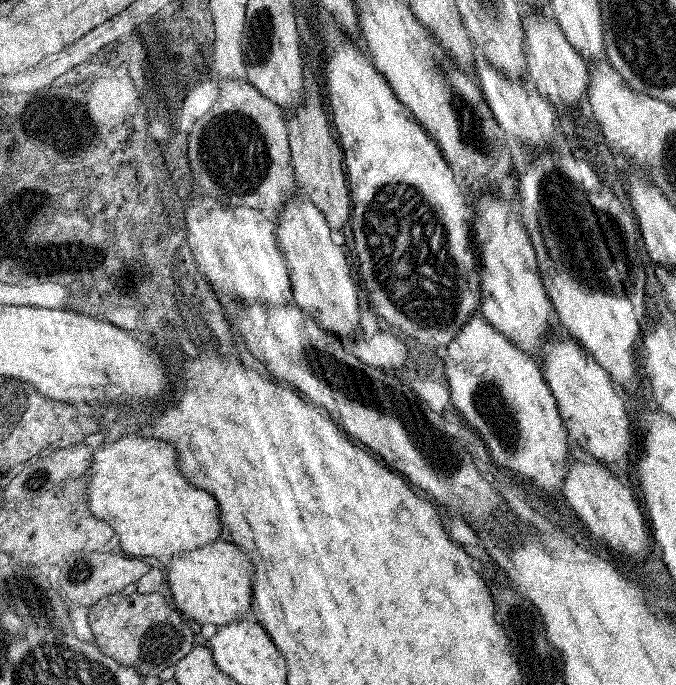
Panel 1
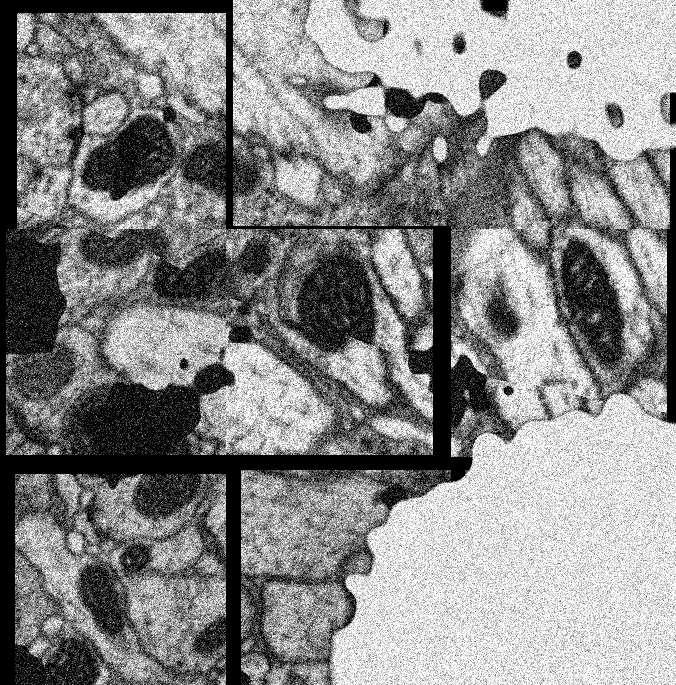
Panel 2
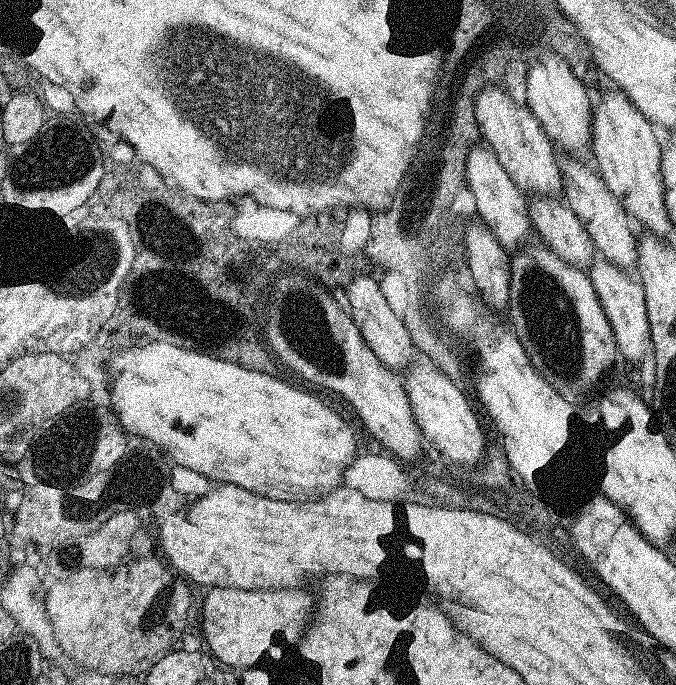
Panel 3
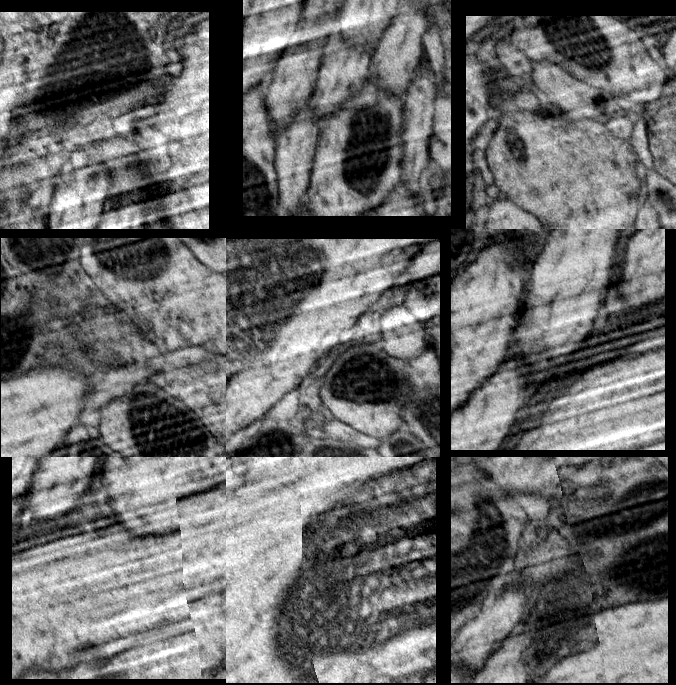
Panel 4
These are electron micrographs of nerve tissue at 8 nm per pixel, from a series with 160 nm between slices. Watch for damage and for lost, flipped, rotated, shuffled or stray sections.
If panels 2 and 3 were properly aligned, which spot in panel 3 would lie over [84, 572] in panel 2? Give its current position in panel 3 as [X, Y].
[16, 577]

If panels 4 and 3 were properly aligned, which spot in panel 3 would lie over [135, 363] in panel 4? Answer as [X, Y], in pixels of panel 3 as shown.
[95, 371]

